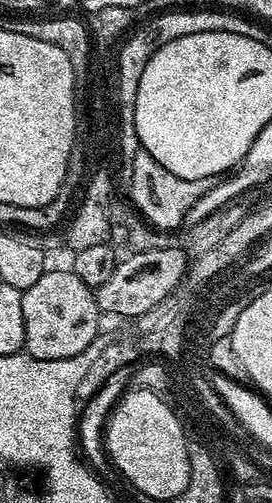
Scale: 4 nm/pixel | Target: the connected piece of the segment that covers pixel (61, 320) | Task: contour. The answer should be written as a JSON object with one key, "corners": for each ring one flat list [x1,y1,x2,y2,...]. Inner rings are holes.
{"corners":[[48,268,46,273,33,283,33,287,23,290,23,306,25,307,25,352,33,359,69,359,85,347,96,344,99,333,99,317,101,310,95,300,95,290,90,289,81,279,77,279,74,271,67,273,63,269]]}

